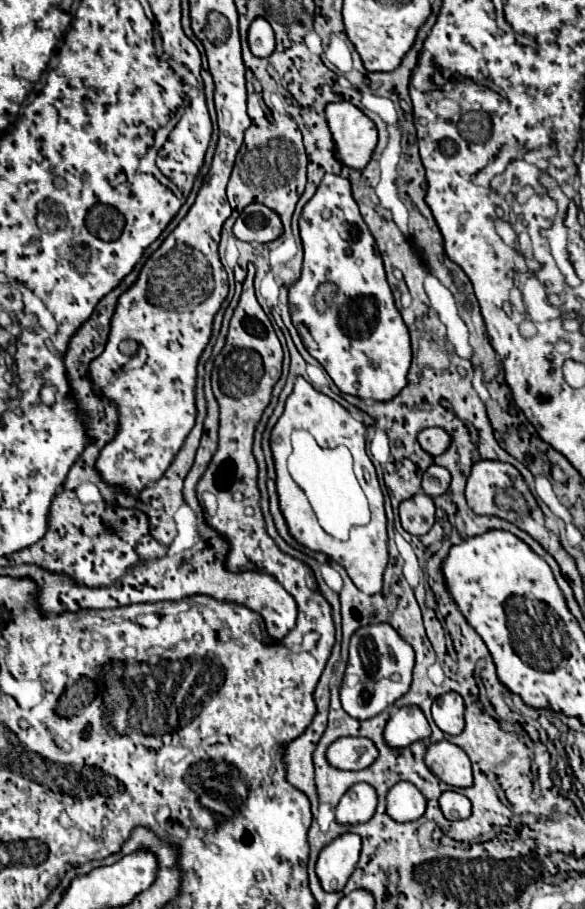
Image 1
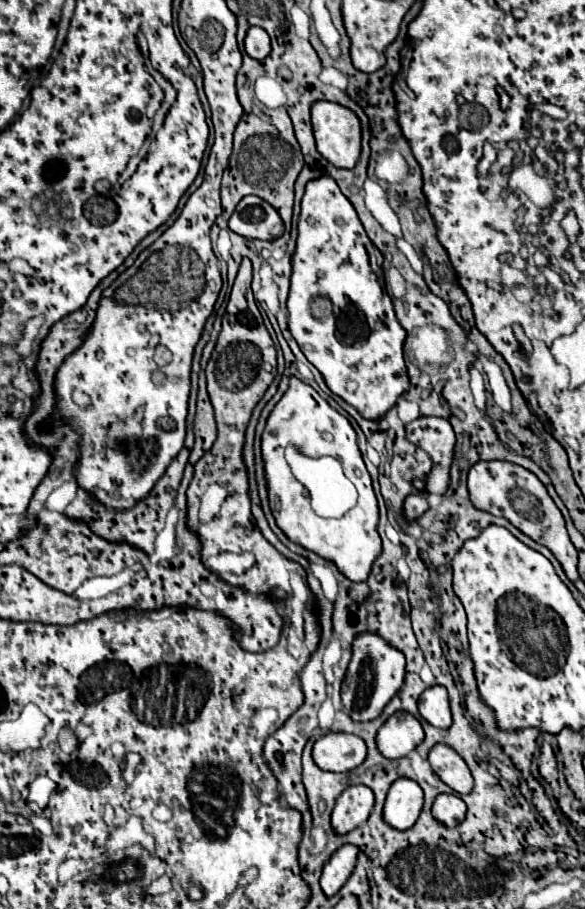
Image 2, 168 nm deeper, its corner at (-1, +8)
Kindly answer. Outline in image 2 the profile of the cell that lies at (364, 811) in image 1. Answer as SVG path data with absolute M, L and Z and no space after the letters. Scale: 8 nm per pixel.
M351 784L337 798L337 804L331 814L331 824L337 834L347 834L365 822L373 810L375 796L365 784Z

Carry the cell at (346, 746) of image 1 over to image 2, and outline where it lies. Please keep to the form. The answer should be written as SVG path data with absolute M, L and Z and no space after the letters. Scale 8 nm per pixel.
M329 732L313 746L313 760L321 770L349 772L363 764L367 756L365 742L355 734Z

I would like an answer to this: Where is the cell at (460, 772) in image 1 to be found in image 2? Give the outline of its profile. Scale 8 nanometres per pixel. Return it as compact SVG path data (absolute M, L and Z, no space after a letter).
M435 744L429 752L429 764L435 774L457 794L467 794L473 790L473 776L469 766L451 746Z

